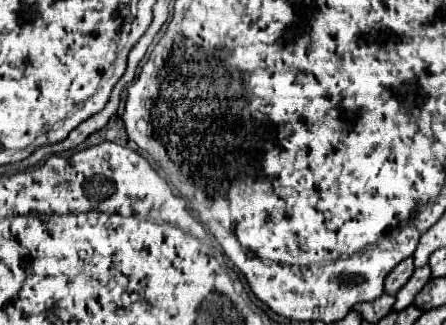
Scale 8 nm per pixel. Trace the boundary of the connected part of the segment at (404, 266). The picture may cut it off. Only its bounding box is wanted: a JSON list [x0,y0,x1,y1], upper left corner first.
[385,257,415,295]

